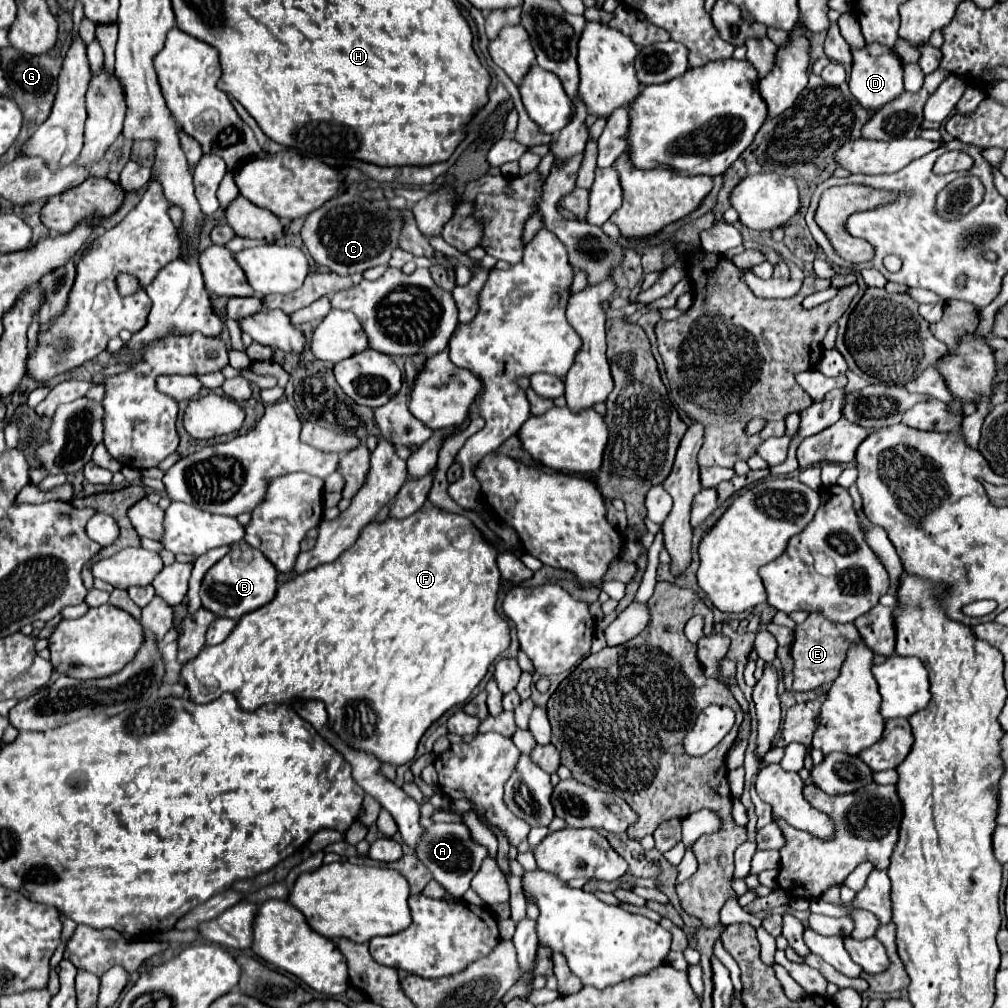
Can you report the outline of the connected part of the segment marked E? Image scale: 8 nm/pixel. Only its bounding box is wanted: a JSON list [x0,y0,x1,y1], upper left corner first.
[790,612,860,690]

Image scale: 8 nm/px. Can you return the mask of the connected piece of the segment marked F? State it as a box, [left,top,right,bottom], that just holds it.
[180,506,510,768]

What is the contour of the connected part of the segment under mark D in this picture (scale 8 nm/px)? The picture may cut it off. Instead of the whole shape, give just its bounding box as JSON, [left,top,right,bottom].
[850,44,904,110]

